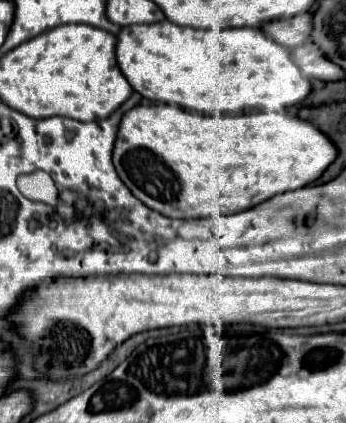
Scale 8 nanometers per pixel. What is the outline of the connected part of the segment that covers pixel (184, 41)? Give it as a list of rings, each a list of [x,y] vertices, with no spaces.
[[[169,20],[127,26],[119,32],[117,62],[133,90],[147,100],[177,104],[205,114],[229,114],[249,108],[289,108],[311,94],[311,78],[301,74],[299,66],[291,60],[291,50],[271,40],[259,28],[195,30],[171,24]]]

